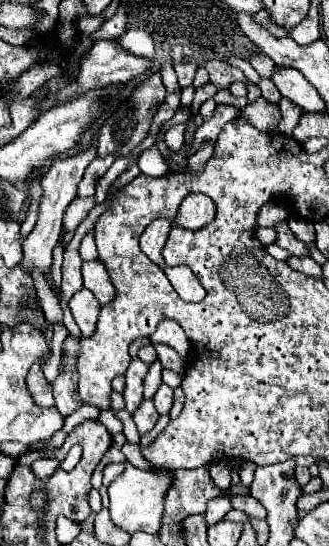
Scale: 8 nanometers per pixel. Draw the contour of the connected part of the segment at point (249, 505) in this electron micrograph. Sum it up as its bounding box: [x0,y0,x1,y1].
[232,496,266,520]

